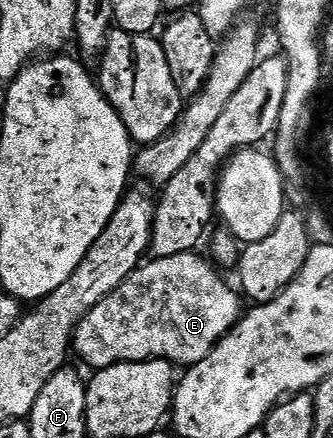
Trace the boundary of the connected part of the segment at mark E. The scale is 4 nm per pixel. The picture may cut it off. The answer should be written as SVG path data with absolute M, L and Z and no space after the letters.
M183 252L170 258L151 259L136 268L122 286L83 316L73 336L73 351L78 351L92 370L151 359L166 360L173 366L202 362L202 358L206 358L217 341L236 325L242 315L239 293L224 282L222 274L211 261L205 260L199 253Z

